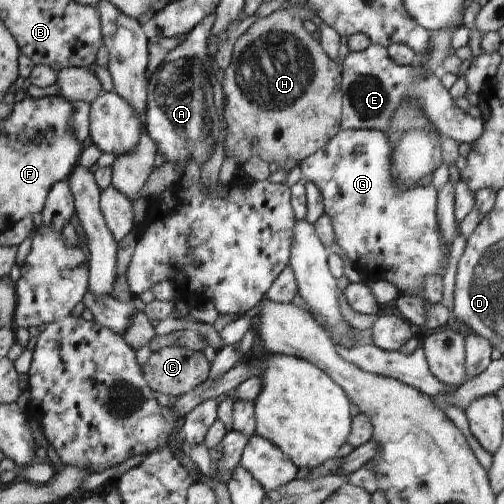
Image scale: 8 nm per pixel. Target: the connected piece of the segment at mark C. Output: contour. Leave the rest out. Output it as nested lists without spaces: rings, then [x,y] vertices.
[[[162,347],[152,352],[142,370],[154,390],[182,397],[209,378],[211,364],[202,351]]]

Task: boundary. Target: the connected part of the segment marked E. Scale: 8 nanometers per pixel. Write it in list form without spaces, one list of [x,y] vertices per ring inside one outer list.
[[[376,43],[369,44],[363,51],[350,51],[342,60],[342,86],[343,94],[343,110],[341,129],[370,129],[377,131],[386,131],[392,128],[392,118],[396,114],[396,110],[404,104],[404,102],[414,101],[420,109],[425,111],[425,115],[430,122],[436,127],[444,138],[454,139],[457,143],[468,142],[472,144],[476,138],[482,134],[482,122],[470,118],[466,112],[462,112],[460,108],[454,106],[454,100],[450,98],[448,89],[445,89],[436,76],[424,76],[422,78],[422,68],[417,64],[402,65],[395,63],[390,58],[387,47],[380,46]]]

